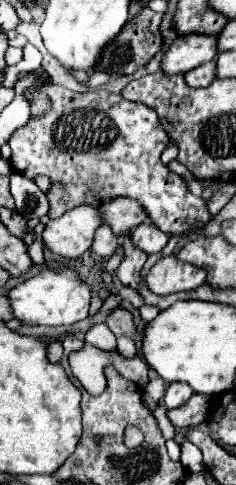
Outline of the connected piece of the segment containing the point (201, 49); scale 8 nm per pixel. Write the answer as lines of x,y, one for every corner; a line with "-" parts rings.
200,35
176,37
162,57
162,73
184,75
186,71
212,59
216,59
216,37
200,37

